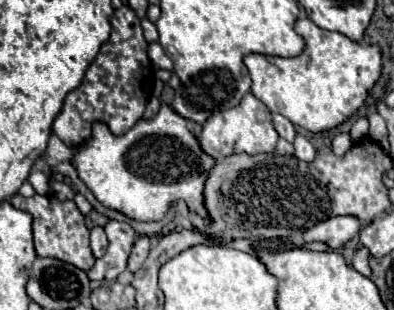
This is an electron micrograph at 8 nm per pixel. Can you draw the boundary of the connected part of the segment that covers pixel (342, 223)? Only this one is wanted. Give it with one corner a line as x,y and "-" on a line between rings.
335,216
315,224
313,228
305,230
305,242
327,242
333,250
347,244
357,232
361,230
361,222
357,216

